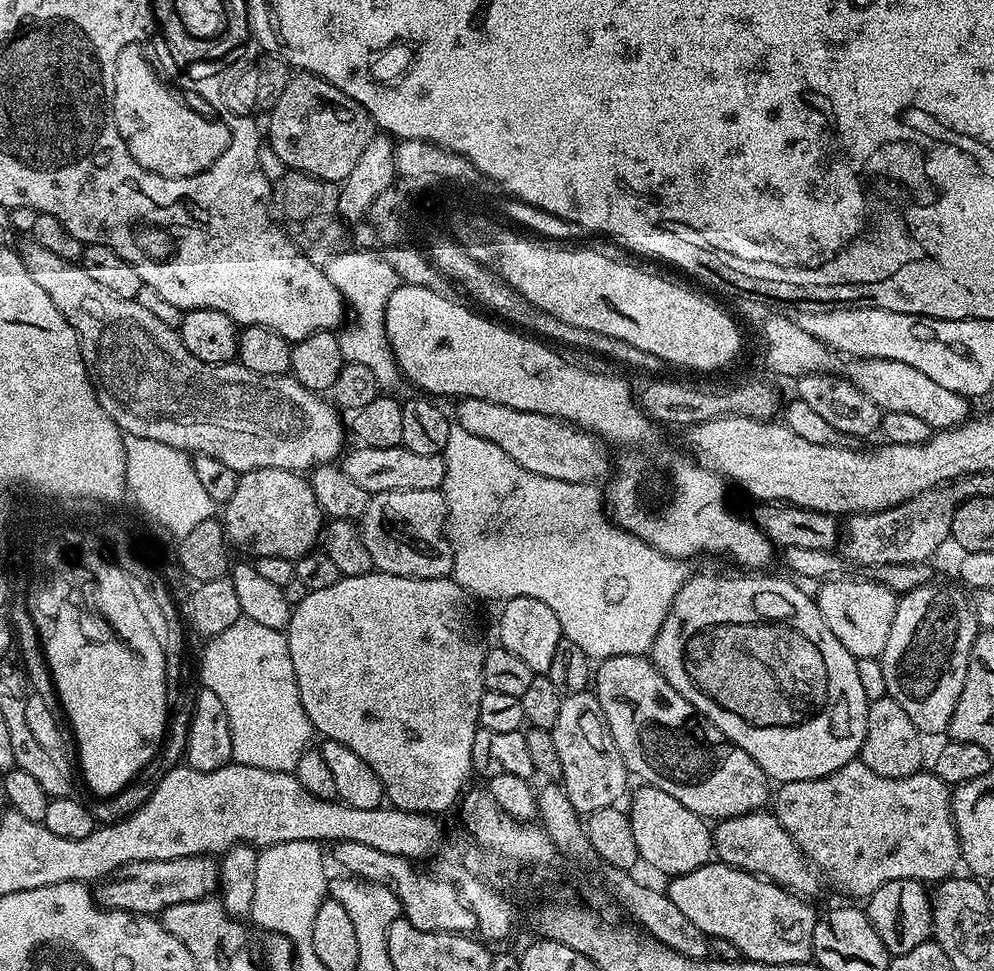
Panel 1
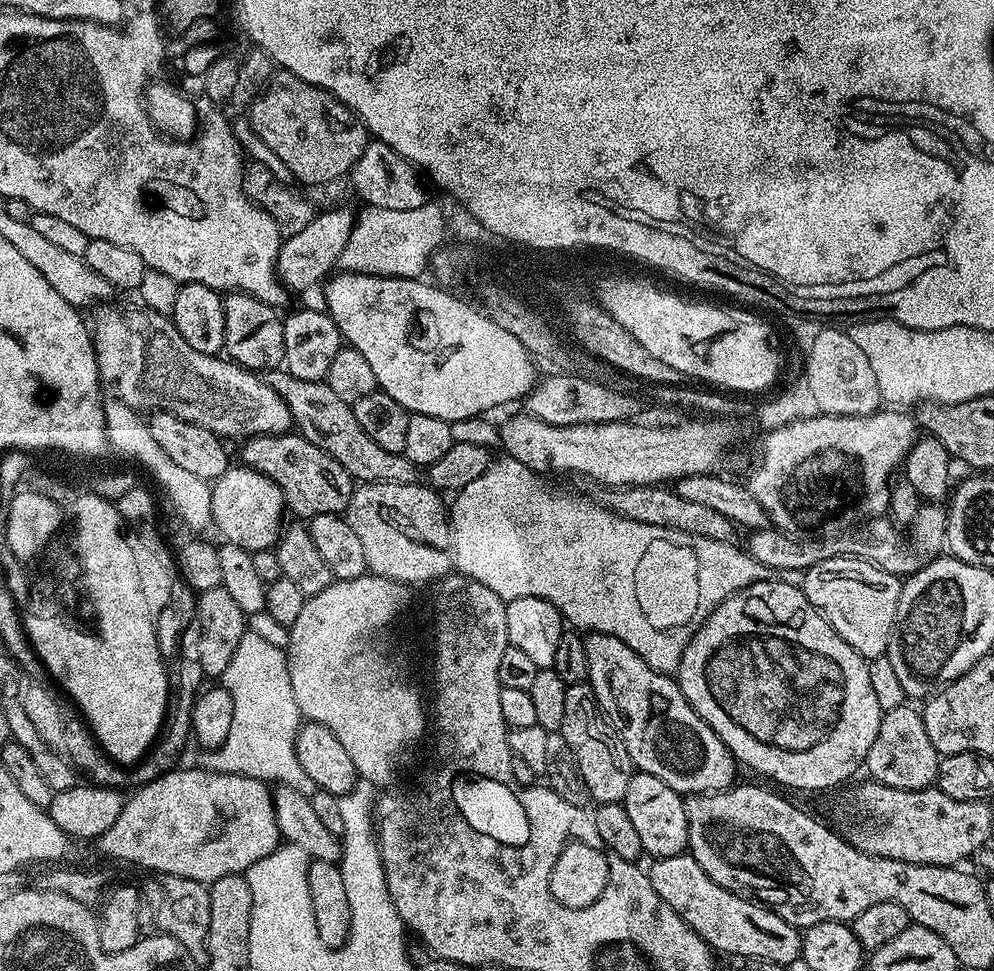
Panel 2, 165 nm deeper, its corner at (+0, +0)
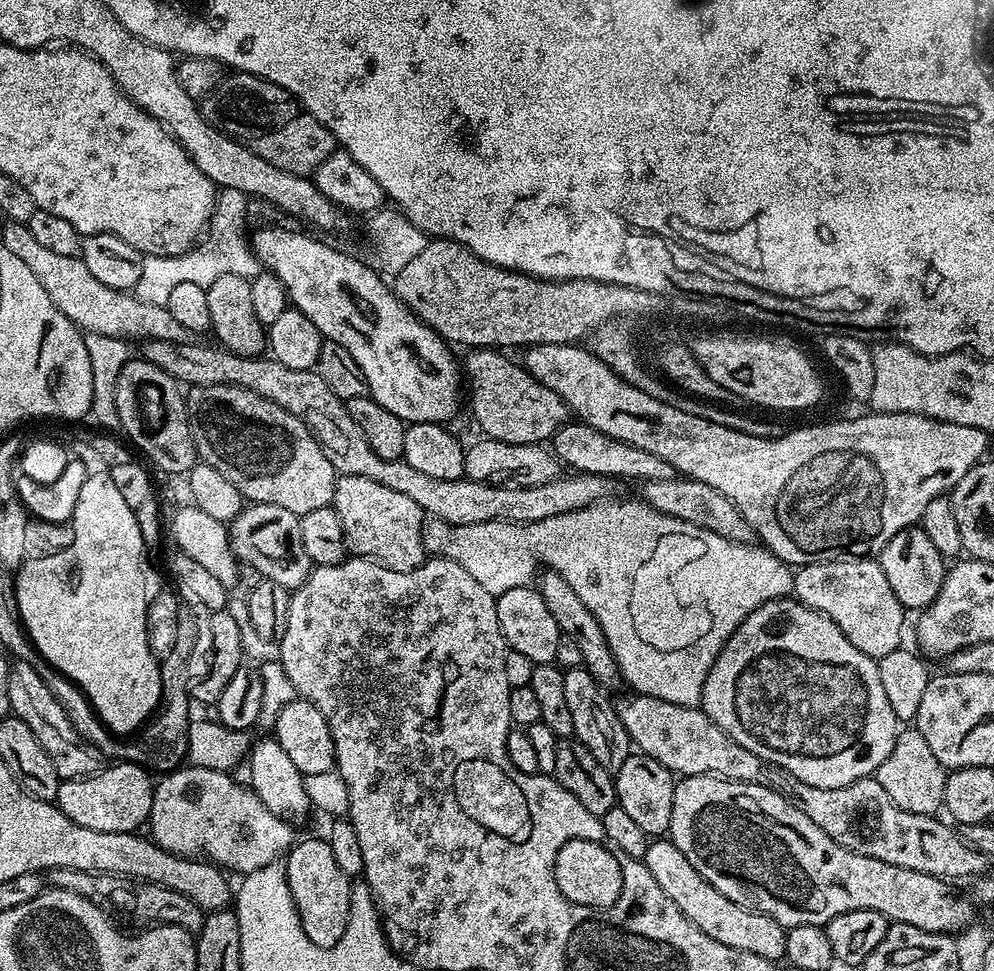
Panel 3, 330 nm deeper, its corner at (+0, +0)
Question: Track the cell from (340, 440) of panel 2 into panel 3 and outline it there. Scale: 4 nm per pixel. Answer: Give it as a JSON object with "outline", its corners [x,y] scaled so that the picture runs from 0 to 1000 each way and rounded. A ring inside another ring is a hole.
{"outline":[[[146,349],[143,356],[145,356],[144,370],[174,387],[182,396],[238,395],[247,402],[256,402],[256,406],[284,418],[284,422],[292,422],[292,426],[299,428],[314,444],[320,459],[324,459],[328,472],[332,472],[332,480],[336,480],[336,484],[342,490],[372,492],[372,496],[392,501],[392,505],[400,505],[400,509],[408,509],[408,513],[421,517],[423,524],[435,536],[443,536],[447,540],[473,542],[494,536],[514,540],[536,540],[549,533],[557,533],[561,529],[586,525],[617,510],[617,495],[610,490],[599,490],[589,486],[564,488],[545,501],[528,503],[490,498],[470,492],[465,494],[433,492],[433,488],[424,488],[422,484],[416,484],[416,480],[412,480],[405,472],[400,474],[380,472],[380,468],[372,463],[372,455],[364,451],[364,443],[360,443],[356,430],[352,430],[349,415],[342,412],[340,406],[336,406],[336,402],[332,402],[332,398],[328,398],[328,393],[324,393],[324,389],[316,381],[313,383],[292,381],[292,377],[284,377],[284,373],[267,369],[265,366],[237,367],[222,356],[212,358],[208,352],[181,355]]]}

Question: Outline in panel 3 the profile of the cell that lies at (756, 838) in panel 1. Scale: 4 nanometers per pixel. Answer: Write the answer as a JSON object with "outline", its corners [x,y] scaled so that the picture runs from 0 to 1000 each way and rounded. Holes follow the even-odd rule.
{"outline":[[[689,799],[681,802],[678,814],[678,830],[674,834],[674,851],[671,860],[676,869],[682,871],[682,875],[686,875],[686,880],[690,880],[690,884],[694,884],[694,892],[698,892],[698,896],[702,896],[702,900],[706,900],[706,904],[710,904],[710,908],[714,908],[714,912],[718,912],[718,917],[726,917],[726,921],[730,921],[730,925],[734,925],[734,929],[742,929],[748,935],[755,935],[759,939],[766,939],[779,945],[779,950],[783,950],[790,958],[812,952],[832,954],[836,947],[843,945],[843,941],[851,941],[855,937],[879,937],[895,950],[914,952],[924,954],[924,958],[951,962],[963,962],[962,960],[968,959],[978,947],[979,928],[973,922],[970,924],[968,920],[961,919],[958,916],[961,913],[955,907],[945,906],[936,900],[924,900],[924,896],[895,892],[895,888],[883,888],[883,884],[871,884],[867,880],[859,880],[855,875],[851,875],[851,871],[843,871],[843,867],[839,867],[839,863],[835,863],[835,859],[831,859],[831,855],[823,855],[823,851],[819,851],[819,847],[815,847],[815,842],[811,842],[811,838],[807,838],[807,834],[803,834],[791,822],[787,822],[782,816],[771,809],[747,807],[741,803],[728,803],[725,799]]]}

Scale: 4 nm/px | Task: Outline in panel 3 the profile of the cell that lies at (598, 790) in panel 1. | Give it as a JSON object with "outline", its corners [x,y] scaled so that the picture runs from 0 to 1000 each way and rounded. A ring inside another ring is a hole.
{"outline":[[[587,686],[570,689],[567,701],[569,723],[573,723],[573,739],[577,739],[578,761],[585,762],[590,772],[594,772],[594,777],[598,777],[598,781],[602,781],[602,785],[606,785],[612,795],[620,796],[634,777],[634,763],[617,722],[612,722],[611,715],[604,710],[607,709],[605,701],[599,700]]]}

